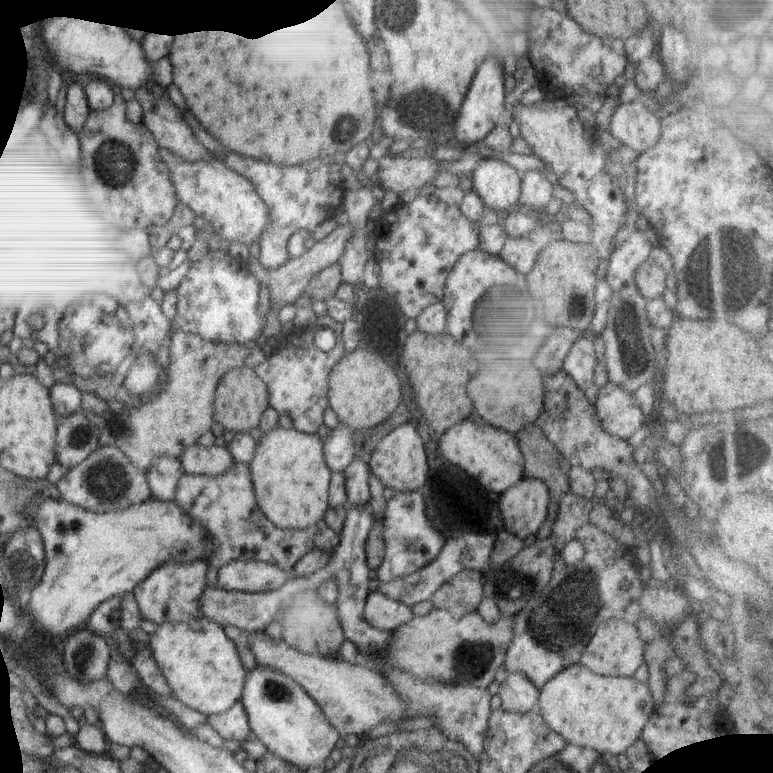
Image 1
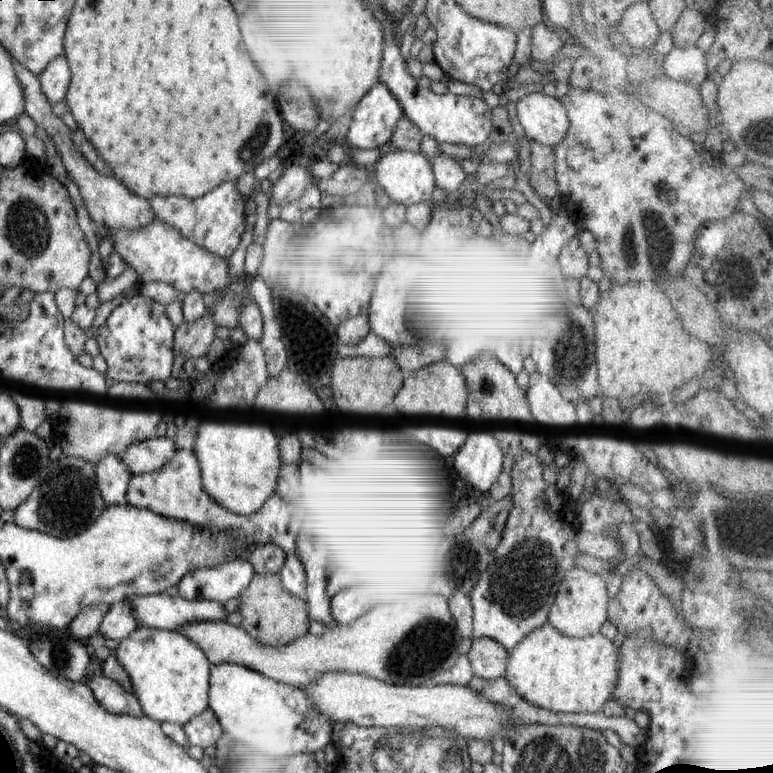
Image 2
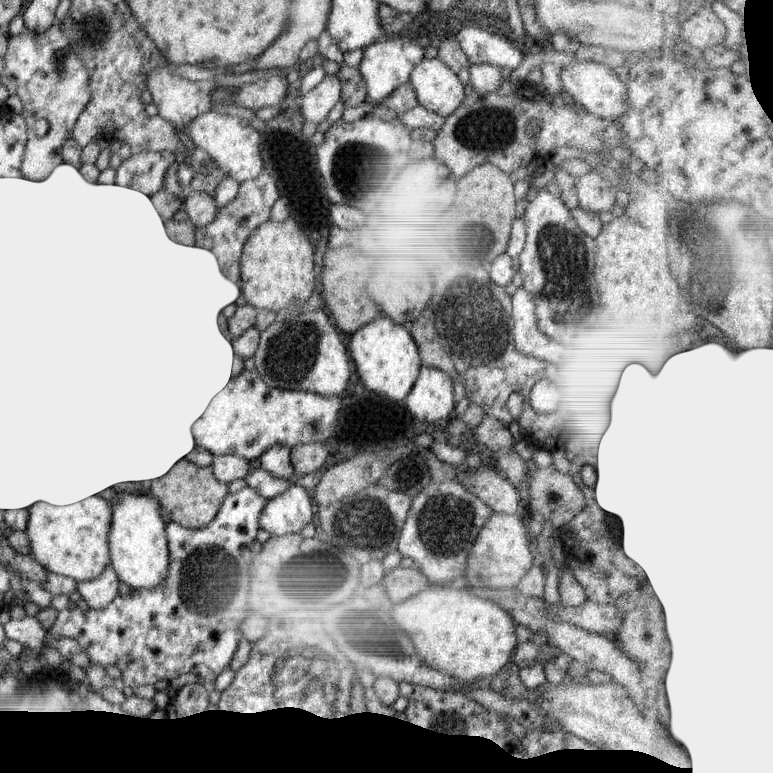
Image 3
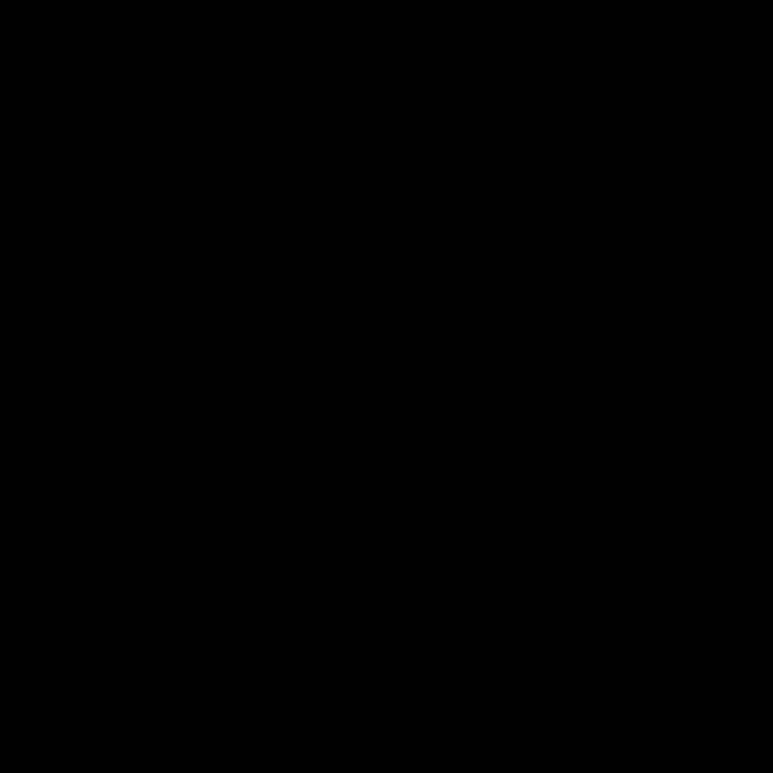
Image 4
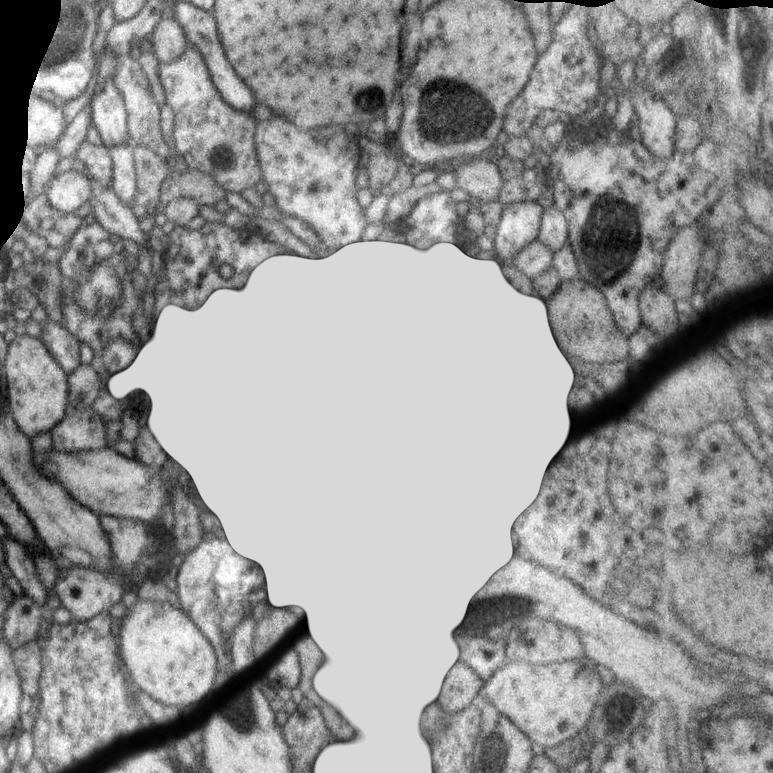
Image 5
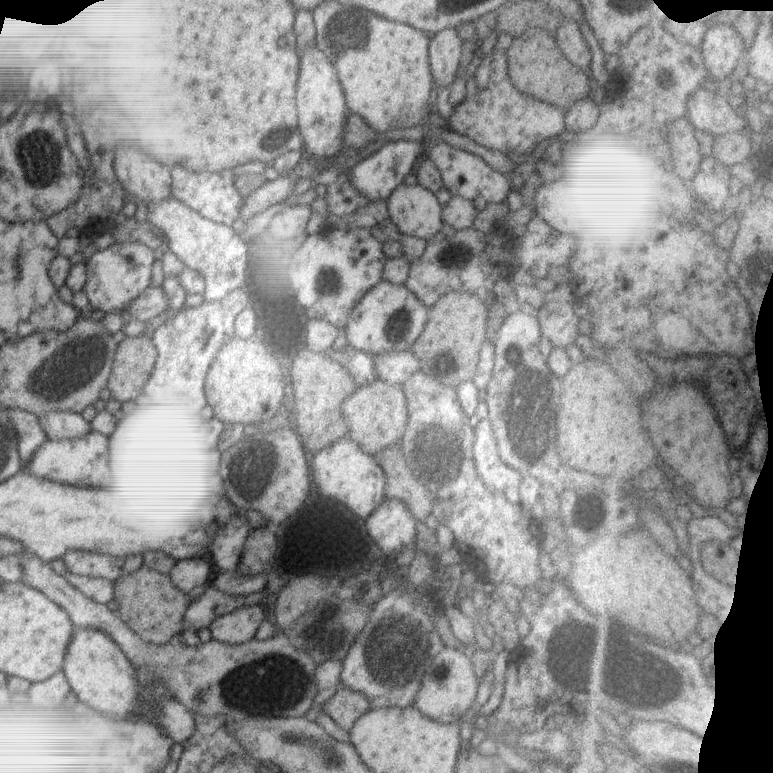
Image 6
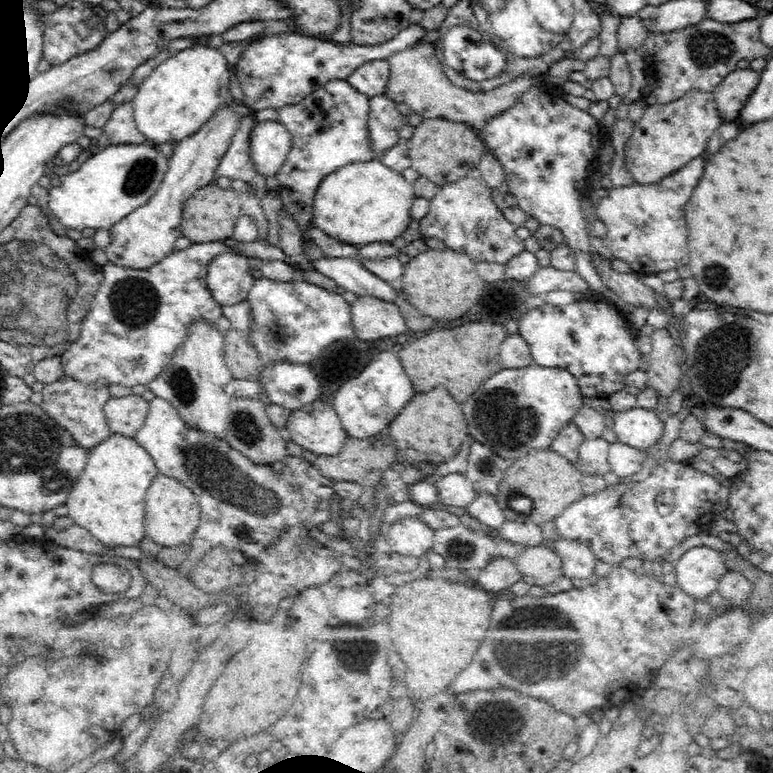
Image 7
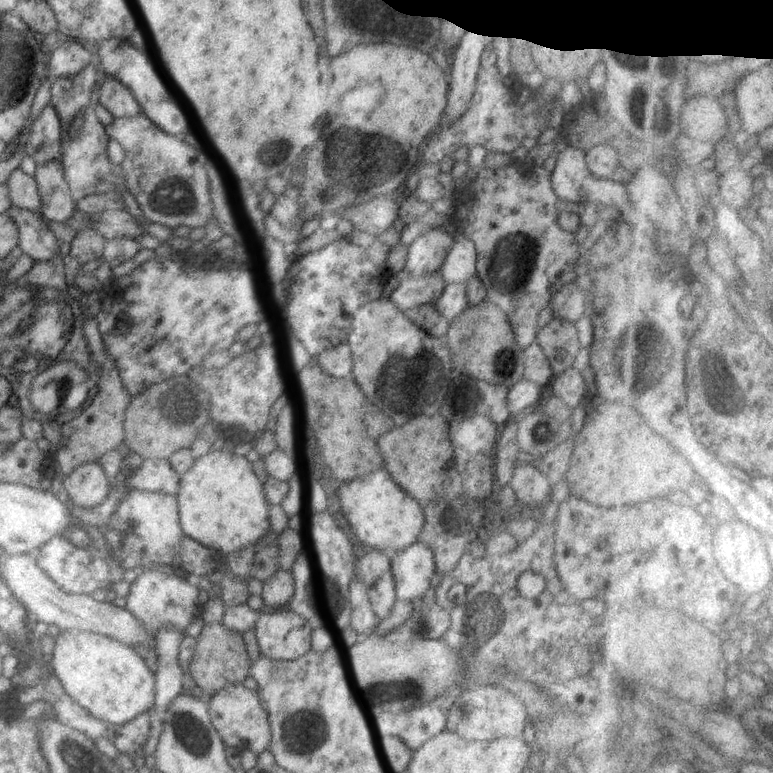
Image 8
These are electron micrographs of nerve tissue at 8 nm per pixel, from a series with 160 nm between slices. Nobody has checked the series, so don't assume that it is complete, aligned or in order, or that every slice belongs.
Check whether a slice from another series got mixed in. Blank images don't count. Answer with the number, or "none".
none

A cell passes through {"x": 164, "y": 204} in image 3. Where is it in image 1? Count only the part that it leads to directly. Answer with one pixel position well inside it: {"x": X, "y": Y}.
{"x": 285, "y": 285}

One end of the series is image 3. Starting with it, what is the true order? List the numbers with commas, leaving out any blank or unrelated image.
3, 6, 2, 1, 7, 8, 5

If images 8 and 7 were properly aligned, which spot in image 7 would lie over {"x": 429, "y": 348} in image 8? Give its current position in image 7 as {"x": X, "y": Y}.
{"x": 535, "y": 441}

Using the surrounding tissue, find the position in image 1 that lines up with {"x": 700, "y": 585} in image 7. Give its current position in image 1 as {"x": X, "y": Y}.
{"x": 655, "y": 115}

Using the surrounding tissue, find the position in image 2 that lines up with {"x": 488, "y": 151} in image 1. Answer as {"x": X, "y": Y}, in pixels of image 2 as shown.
{"x": 400, "y": 147}

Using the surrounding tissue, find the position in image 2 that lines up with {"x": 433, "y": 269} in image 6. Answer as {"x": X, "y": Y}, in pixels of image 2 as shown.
{"x": 434, "y": 230}

